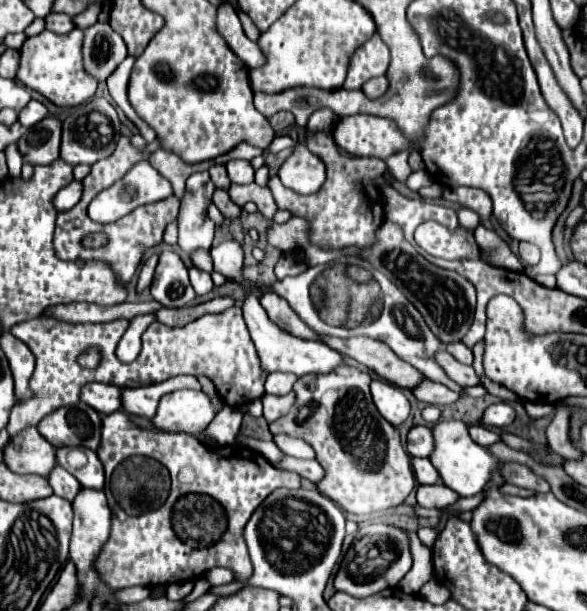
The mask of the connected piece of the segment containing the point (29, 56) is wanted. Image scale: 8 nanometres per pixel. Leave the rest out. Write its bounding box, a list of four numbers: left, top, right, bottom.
[17,28,97,106]

